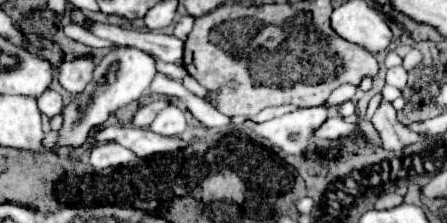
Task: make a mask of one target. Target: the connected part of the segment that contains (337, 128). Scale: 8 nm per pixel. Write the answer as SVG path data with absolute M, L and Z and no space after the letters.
M330 115L326 119L326 123L322 123L322 127L318 127L318 131L314 131L314 137L318 137L318 139L342 139L342 137L350 137L352 133L356 133L356 125L346 123L342 117Z

